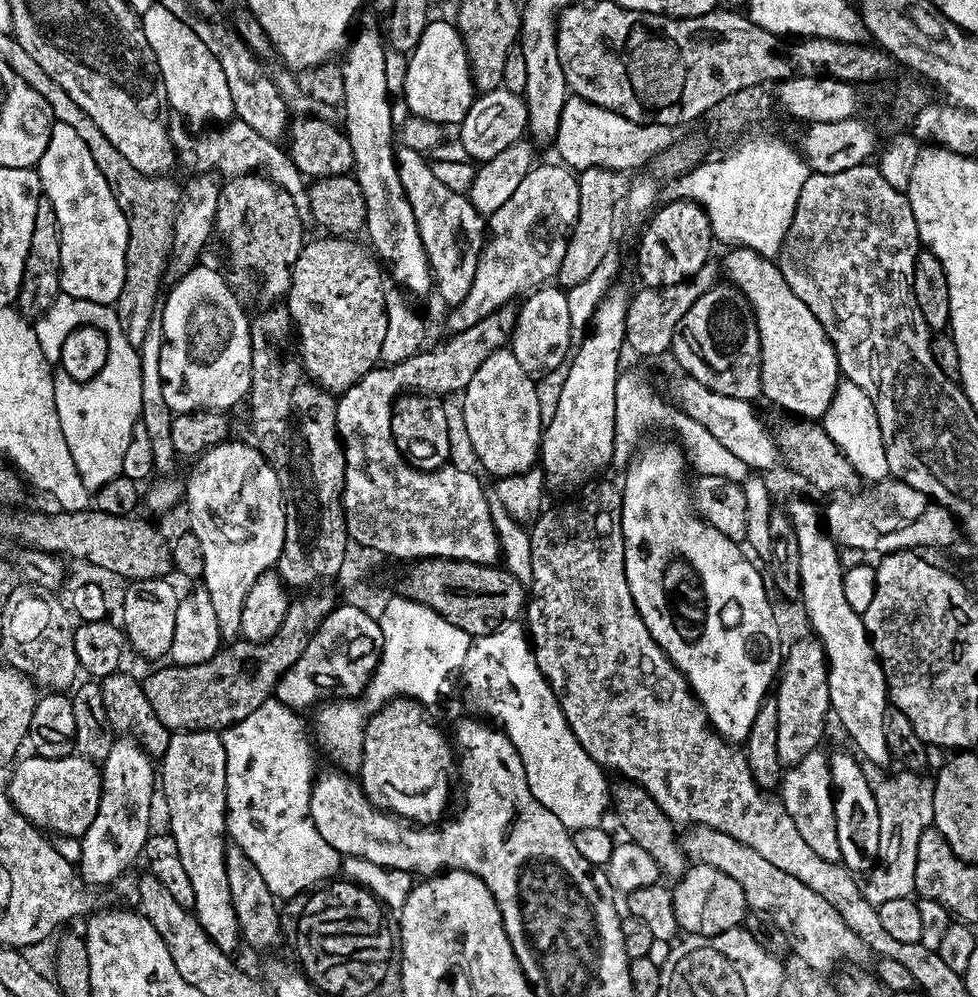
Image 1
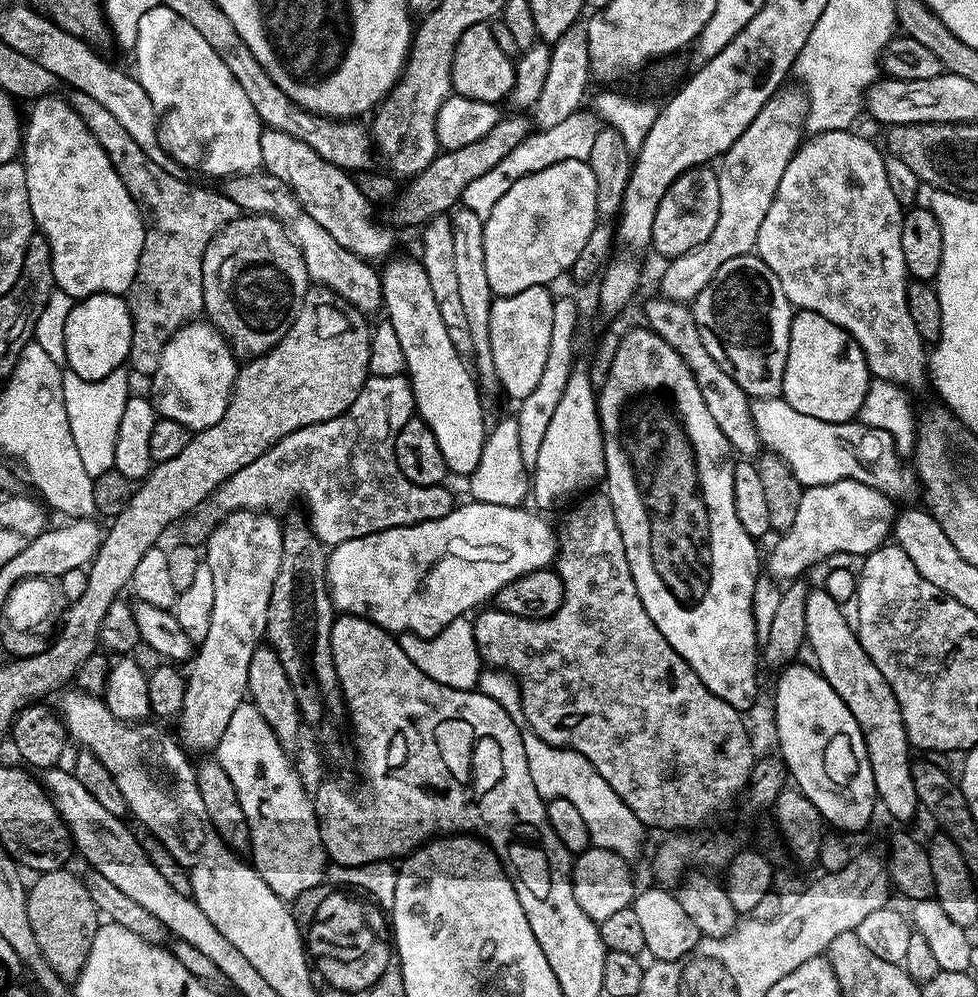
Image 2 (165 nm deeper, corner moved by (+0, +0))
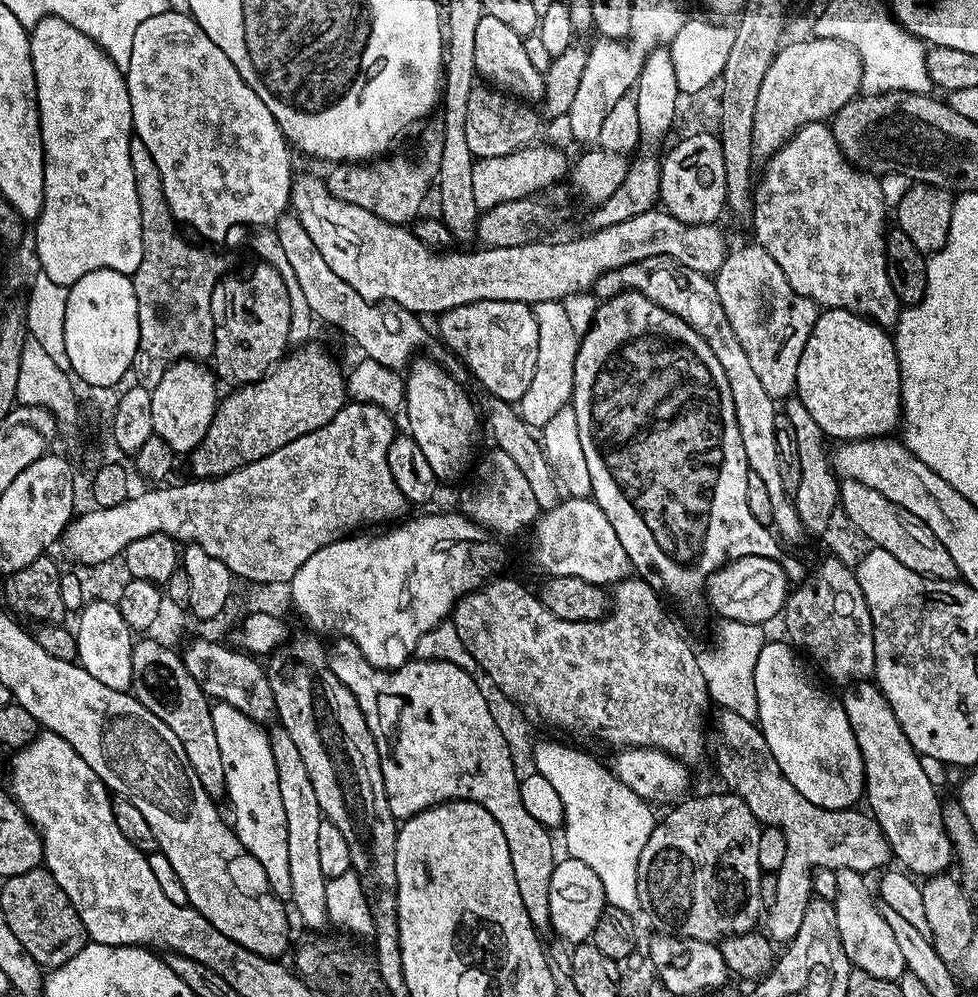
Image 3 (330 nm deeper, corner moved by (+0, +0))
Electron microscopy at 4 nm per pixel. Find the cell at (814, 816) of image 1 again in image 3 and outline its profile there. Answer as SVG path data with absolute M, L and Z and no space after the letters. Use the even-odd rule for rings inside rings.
M849 868L836 870L837 896L834 901L836 905L836 921L838 922L838 934L840 945L852 963L853 969L870 974L879 980L899 981L906 969L903 956L898 950L897 939L890 930L889 923L882 918L880 904L868 893L864 885L865 877L858 871Z

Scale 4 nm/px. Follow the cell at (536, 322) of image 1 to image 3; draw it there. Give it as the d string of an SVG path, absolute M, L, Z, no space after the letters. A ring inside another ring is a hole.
M521 300L470 302L439 313L438 320L445 346L472 371L485 393L519 402L534 378L534 362L538 362L538 322L532 308Z

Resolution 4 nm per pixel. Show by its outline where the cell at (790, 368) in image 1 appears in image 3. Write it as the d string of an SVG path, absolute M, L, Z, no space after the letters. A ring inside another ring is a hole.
M830 308L821 311L814 322L814 330L806 342L806 350L802 350L802 362L798 362L798 378L796 379L795 395L810 410L814 422L824 431L825 437L831 438L836 442L845 440L875 440L877 438L887 437L889 434L897 431L898 425L902 420L902 405L900 402L900 363L896 357L896 341L885 329L881 328L872 320L867 320L864 316L859 316L856 312L851 312L845 308Z

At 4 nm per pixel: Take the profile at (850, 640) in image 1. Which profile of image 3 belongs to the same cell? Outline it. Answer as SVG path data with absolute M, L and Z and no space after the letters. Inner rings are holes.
M852 682L843 689L843 692L842 703L846 717L849 719L854 738L857 739L858 750L861 751L864 763L864 791L867 793L866 802L868 800L869 804L867 807L876 825L884 831L884 836L892 847L895 863L900 863L897 865L901 869L907 870L916 878L947 873L954 864L953 849L950 838L943 828L942 799L940 800L927 770L924 769L925 761L920 753L914 750L910 738L906 738L902 726L898 726L898 718L894 718L894 710L890 710L890 702L886 702L886 698L875 683Z

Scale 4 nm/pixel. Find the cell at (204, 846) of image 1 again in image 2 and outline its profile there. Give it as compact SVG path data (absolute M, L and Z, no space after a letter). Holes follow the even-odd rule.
M247 510L227 513L207 533L206 562L210 566L210 575L214 577L214 611L210 613L210 631L206 633L206 638L191 657L192 669L186 672L182 710L178 717L180 723L178 740L189 753L211 753L220 743L222 734L226 734L226 726L230 723L234 710L238 710L238 706L245 703L248 694L250 658L254 658L254 650L261 647L266 636L270 590L274 590L274 578L278 578L278 566L282 566L283 537L281 521L275 515Z

